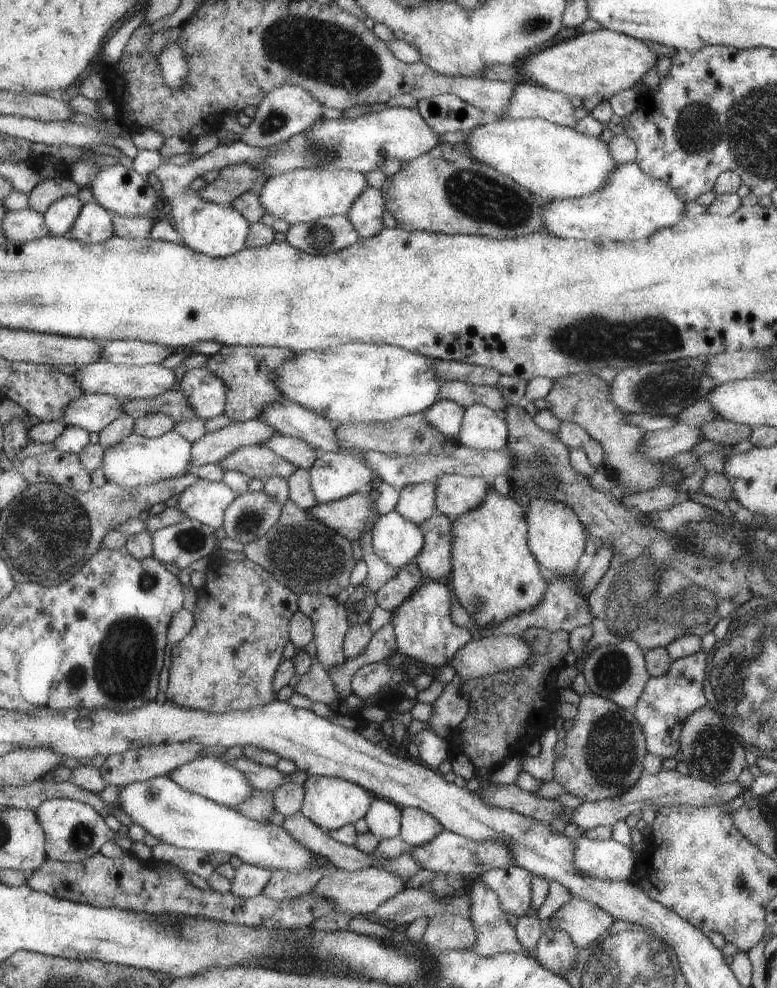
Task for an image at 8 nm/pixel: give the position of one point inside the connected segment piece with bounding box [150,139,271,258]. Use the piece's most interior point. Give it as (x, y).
(210, 229)

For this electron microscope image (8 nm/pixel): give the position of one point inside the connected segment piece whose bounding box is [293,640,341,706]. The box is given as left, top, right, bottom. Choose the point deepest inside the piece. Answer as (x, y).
(316, 684)

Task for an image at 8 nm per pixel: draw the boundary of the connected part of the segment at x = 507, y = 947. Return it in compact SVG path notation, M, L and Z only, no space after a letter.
M482 878L473 880L469 896L472 898L470 919L478 934L473 951L478 956L488 957L503 952L533 956L522 946L515 928L508 923L498 895L482 882Z

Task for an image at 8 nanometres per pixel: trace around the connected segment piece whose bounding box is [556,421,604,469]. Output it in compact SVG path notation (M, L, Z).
M562 421L556 436L558 440L568 446L568 450L574 450L574 448L584 450L588 454L588 458L590 458L594 468L597 469L600 466L600 462L604 458L602 444L596 442L582 426L578 426L574 422Z

